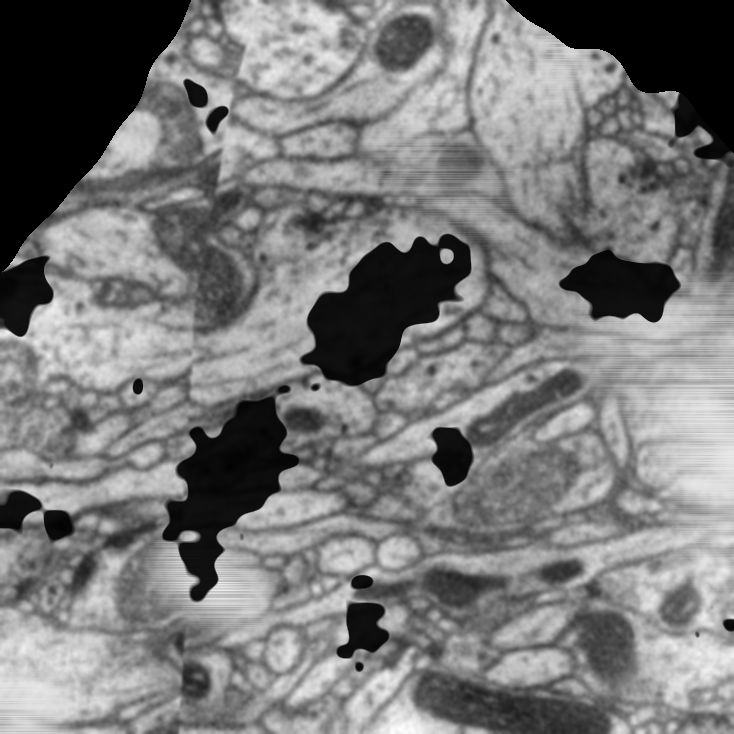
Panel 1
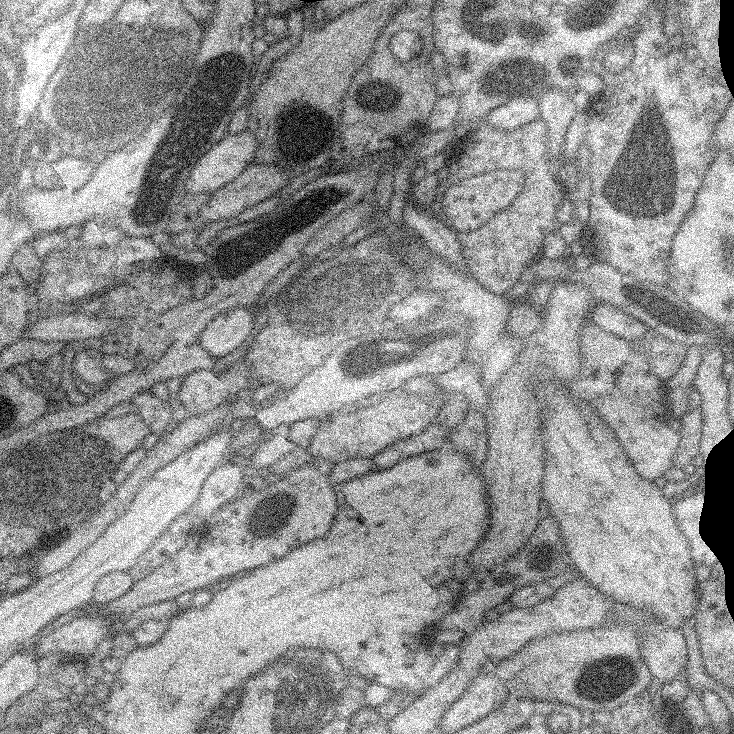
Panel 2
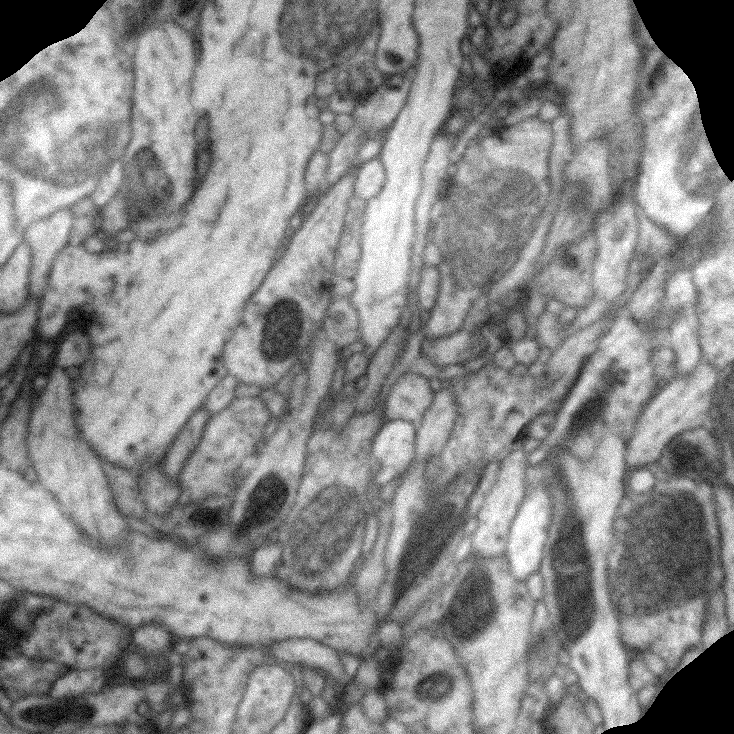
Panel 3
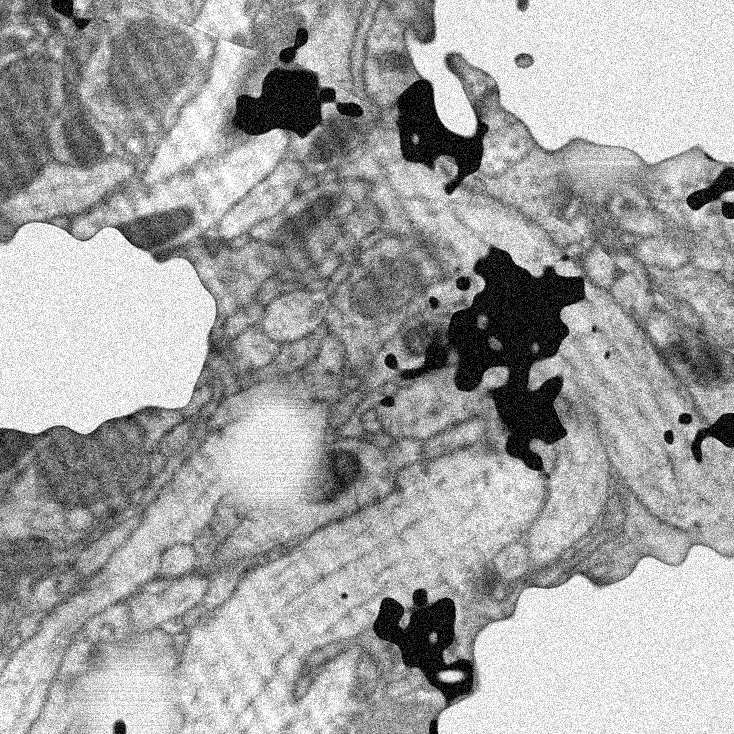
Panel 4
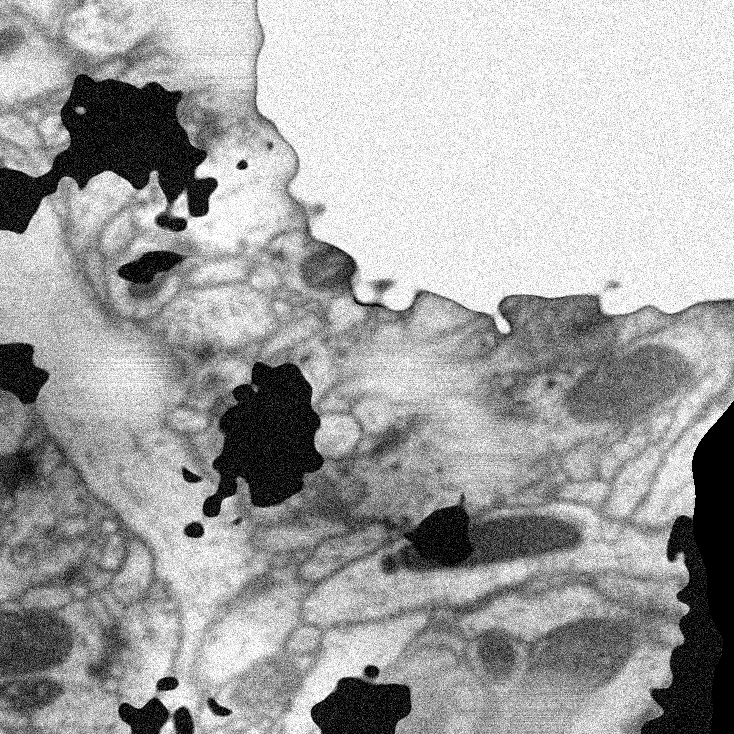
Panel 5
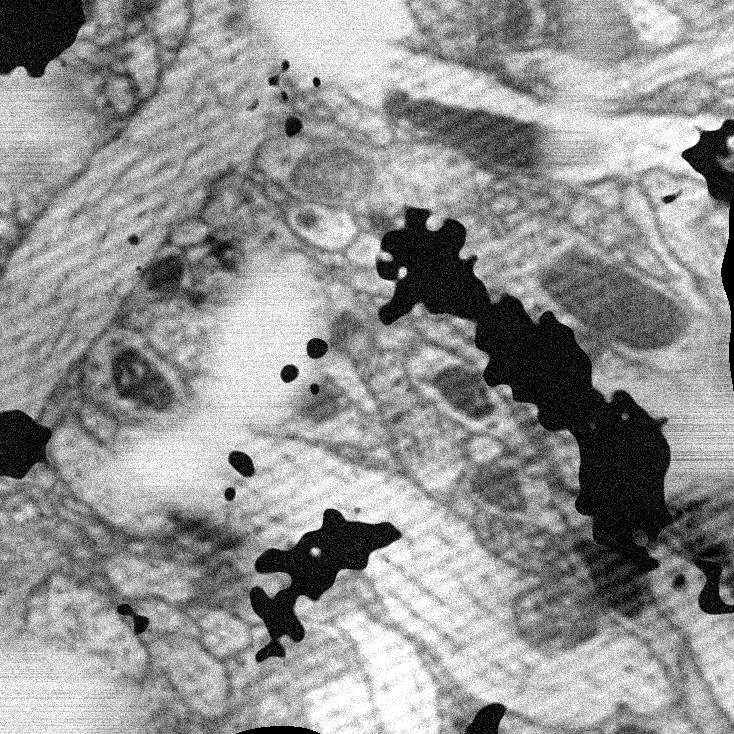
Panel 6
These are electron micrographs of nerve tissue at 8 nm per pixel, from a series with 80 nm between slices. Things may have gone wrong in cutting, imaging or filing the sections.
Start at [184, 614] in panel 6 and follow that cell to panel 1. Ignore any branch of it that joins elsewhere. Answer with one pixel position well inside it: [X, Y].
[331, 140]

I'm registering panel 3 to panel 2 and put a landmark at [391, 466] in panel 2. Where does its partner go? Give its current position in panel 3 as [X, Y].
[184, 430]

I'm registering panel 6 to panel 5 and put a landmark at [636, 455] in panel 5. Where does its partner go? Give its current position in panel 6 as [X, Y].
[635, 236]

